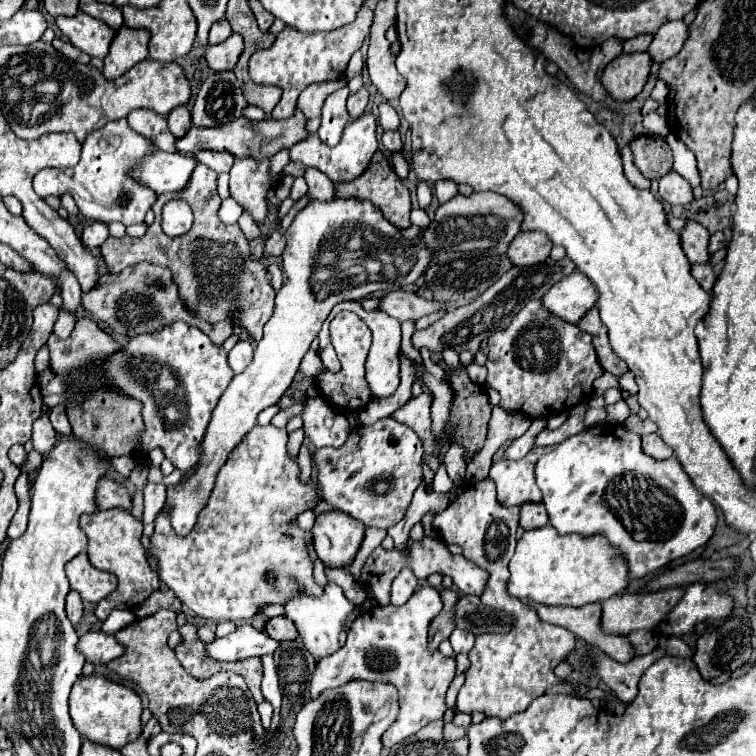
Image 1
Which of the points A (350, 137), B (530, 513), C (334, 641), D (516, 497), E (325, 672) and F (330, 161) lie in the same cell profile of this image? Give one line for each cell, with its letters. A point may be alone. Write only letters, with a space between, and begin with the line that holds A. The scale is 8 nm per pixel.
A F
B
C
D
E

